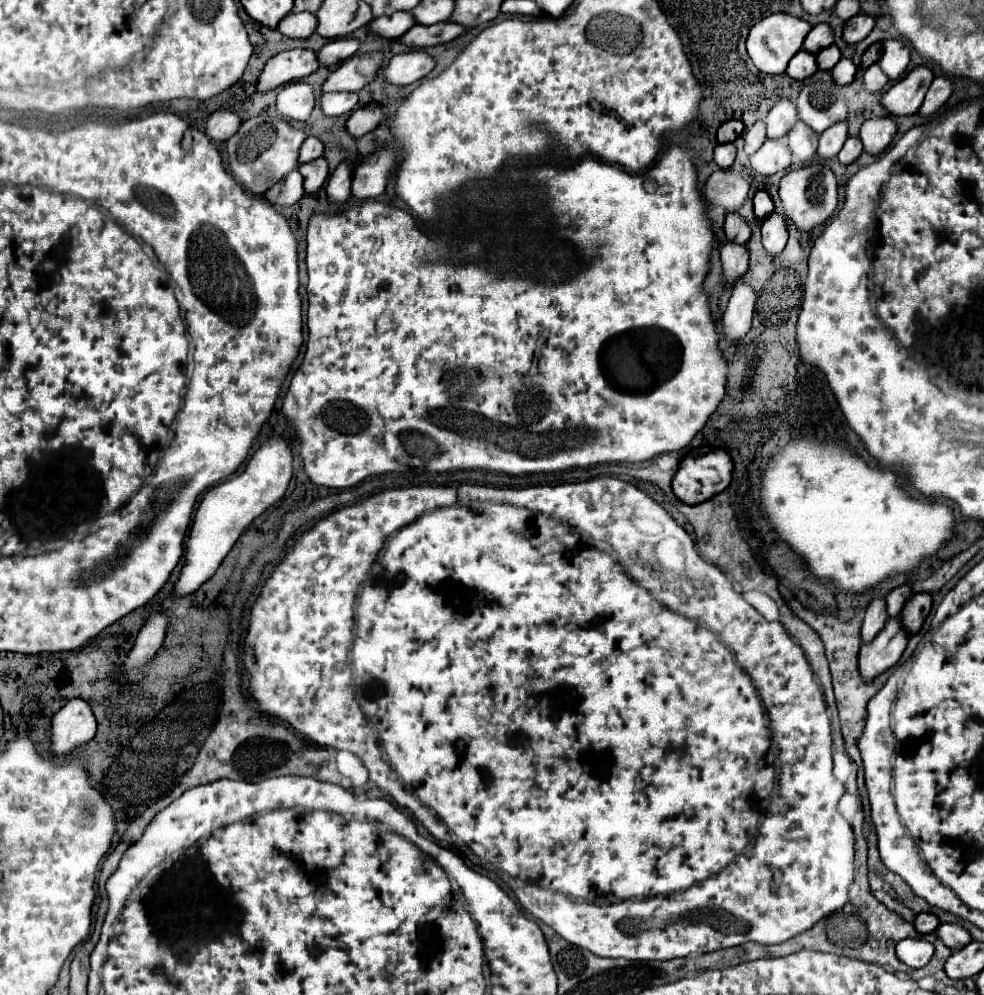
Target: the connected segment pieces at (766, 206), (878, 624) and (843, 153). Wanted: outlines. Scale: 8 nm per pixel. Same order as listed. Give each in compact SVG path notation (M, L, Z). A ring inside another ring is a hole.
M761 189L761 191L755 193L755 197L753 197L753 209L755 209L755 217L759 221L765 219L773 211L773 201L771 201L771 197L769 197L767 191Z
M877 597L867 605L867 613L865 613L865 621L863 621L863 641L871 641L885 625L885 621L889 619L887 615L887 607L885 607L885 599Z
M849 137L849 139L845 141L845 145L843 145L843 149L839 151L837 159L839 159L843 165L847 165L847 163L853 163L853 161L861 155L861 151L863 151L861 141L859 141L857 137Z

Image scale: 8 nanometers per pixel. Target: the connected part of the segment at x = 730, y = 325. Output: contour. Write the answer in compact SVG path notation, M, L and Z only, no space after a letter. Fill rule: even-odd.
M737 279L733 283L729 305L723 313L723 333L737 341L747 335L751 329L751 317L753 317L753 305L755 305L755 291L751 285L747 285L743 279Z

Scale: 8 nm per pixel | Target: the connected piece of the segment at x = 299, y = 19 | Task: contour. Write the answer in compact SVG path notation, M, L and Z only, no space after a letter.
M307 11L289 13L287 17L281 19L277 29L291 39L307 39L317 29L317 17L313 13L307 13Z

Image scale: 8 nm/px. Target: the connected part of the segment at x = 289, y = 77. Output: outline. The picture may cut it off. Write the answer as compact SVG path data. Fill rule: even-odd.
M309 49L283 51L267 61L267 65L259 77L257 89L259 91L275 89L283 83L299 81L299 79L315 73L317 69L319 69L319 59L317 59L315 51L309 51Z

